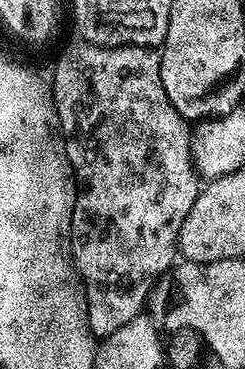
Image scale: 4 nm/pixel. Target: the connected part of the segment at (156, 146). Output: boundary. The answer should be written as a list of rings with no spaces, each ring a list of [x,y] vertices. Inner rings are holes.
[[[80,45],[58,60],[51,85],[59,142],[77,192],[67,227],[67,249],[83,287],[89,333],[100,340],[142,313],[153,283],[174,265],[179,254],[177,237],[199,193],[199,175],[193,167],[190,123],[163,92],[160,53],[148,46]]]

